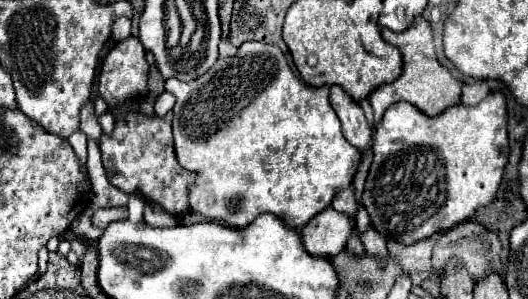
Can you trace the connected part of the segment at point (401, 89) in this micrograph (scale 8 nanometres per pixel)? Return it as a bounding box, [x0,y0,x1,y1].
[369,16,463,122]

